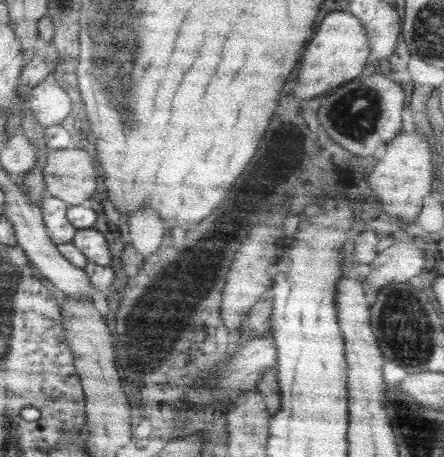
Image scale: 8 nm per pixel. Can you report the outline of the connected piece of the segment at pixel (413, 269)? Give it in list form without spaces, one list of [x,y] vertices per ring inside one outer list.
[[[393,244],[379,253],[369,265],[365,280],[371,292],[378,292],[391,283],[411,282],[423,270],[423,252],[411,244]]]

